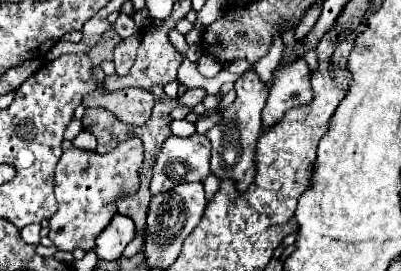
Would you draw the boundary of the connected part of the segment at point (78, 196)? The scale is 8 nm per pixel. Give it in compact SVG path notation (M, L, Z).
M131 137L119 143L113 151L99 155L93 151L83 151L71 147L63 151L55 167L55 199L59 203L57 213L51 217L49 239L59 251L95 247L97 235L109 225L113 215L117 215L115 201L121 195L133 195L139 189L139 167L143 163L143 141Z

